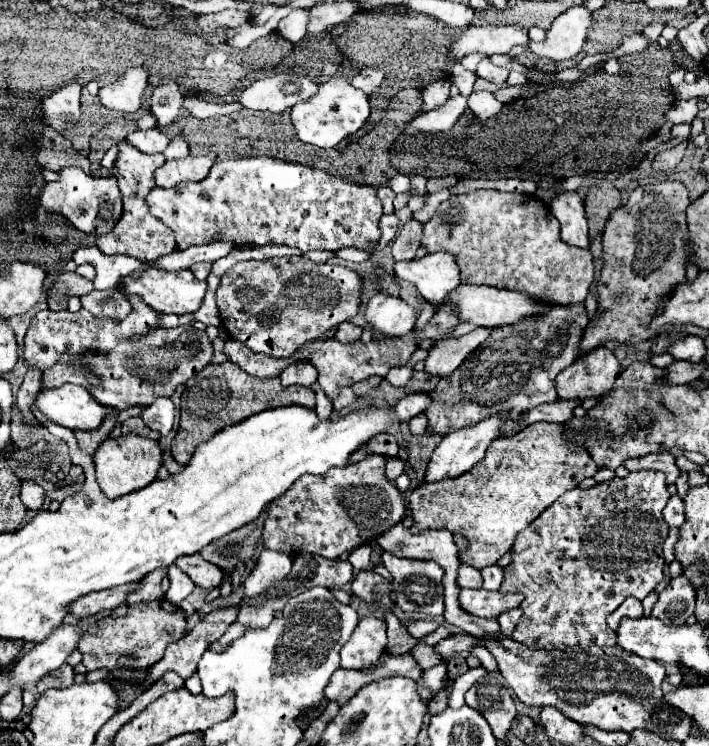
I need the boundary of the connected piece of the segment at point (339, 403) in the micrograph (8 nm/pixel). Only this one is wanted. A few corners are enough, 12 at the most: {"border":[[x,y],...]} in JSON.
{"border":[[352,388],[340,392],[334,400],[334,412],[348,408],[356,402]]}

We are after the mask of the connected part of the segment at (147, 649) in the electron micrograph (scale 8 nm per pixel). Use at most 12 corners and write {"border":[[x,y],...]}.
{"border":[[134,604],[78,642],[86,670],[150,668],[186,636],[180,606]]}

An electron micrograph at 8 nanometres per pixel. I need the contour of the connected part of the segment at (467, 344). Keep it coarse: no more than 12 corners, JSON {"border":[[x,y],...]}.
{"border":[[486,328],[438,340],[424,372],[450,376],[488,338]]}

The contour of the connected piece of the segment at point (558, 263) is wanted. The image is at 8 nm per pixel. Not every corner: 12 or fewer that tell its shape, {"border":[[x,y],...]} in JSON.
{"border":[[476,190],[442,202],[428,252],[464,284],[578,304],[590,250],[560,242],[534,196]]}

